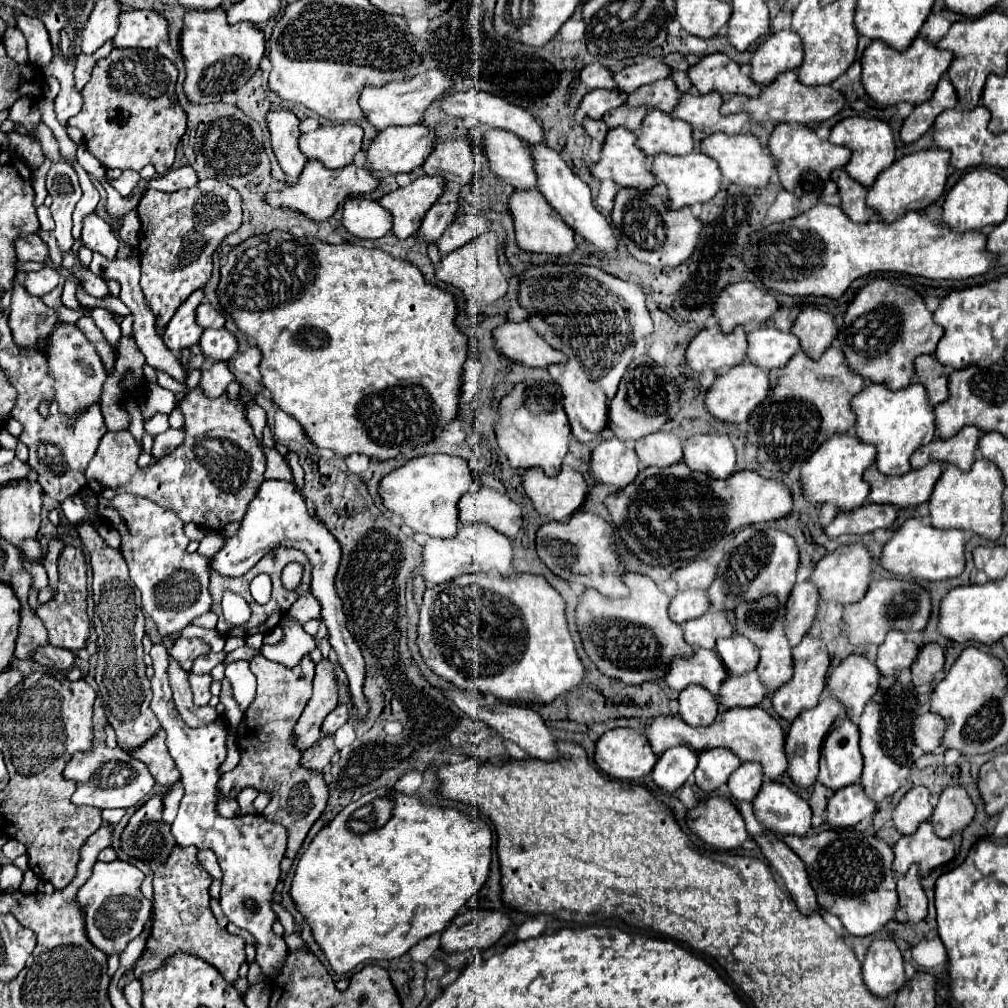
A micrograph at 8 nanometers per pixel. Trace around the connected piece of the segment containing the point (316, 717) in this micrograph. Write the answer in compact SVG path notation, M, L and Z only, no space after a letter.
M328 659L320 661L316 665L316 677L314 677L314 693L302 711L298 723L294 725L294 745L302 751L312 747L316 739L322 735L320 725L324 717L338 705L338 693L336 693L336 675L332 671L332 665Z

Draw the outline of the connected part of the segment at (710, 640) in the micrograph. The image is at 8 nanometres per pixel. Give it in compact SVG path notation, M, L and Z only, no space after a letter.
M708 611L706 615L686 621L684 625L684 637L694 649L714 649L716 639L720 637L730 637L732 635L732 625L728 623L724 613L714 613Z

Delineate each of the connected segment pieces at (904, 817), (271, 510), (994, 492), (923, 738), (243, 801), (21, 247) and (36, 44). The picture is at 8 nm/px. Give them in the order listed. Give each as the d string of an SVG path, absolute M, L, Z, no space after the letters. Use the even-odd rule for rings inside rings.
M914 787L910 789L894 809L894 827L902 835L910 835L918 829L920 823L928 821L932 815L930 805L930 791L926 787Z
M264 481L258 495L250 503L250 509L238 529L238 533L224 541L224 547L208 557L208 567L214 569L218 575L224 577L242 577L248 569L252 569L266 553L276 547L294 547L306 553L312 565L312 583L310 589L322 605L322 619L330 631L330 645L334 647L340 665L344 667L348 681L350 681L350 695L358 707L358 715L364 717L368 711L366 699L362 697L362 681L364 681L364 659L360 647L352 639L350 631L346 629L346 617L342 613L342 603L334 589L334 573L340 561L340 545L334 537L322 527L322 523L308 515L304 497L296 491L294 483L288 481Z
M986 459L974 461L968 473L962 473L954 465L944 465L940 479L930 495L930 519L936 529L962 529L972 531L984 539L996 541L1002 535L1002 475L996 465Z
M924 711L922 715L916 715L912 721L912 737L918 747L924 751L932 751L942 745L942 719L930 711Z
M246 787L246 789L242 789L240 793L238 793L238 805L239 805L239 814L254 814L254 807L252 807L252 803L254 803L254 799L256 799L256 795L258 795L258 791L254 791L252 787Z
M22 235L14 241L18 261L38 261L44 263L48 257L48 247L38 235Z
M18 13L16 27L24 33L24 37L28 41L30 63L48 65L50 57L52 57L52 45L50 45L50 39L48 39L48 33L46 33L46 27L42 25L42 21Z

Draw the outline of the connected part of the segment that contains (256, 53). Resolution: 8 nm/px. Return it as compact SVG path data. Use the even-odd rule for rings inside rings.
M222 7L212 9L212 13L186 11L180 35L180 53L186 67L186 99L190 103L204 105L220 101L226 93L234 93L258 71L258 63L264 57L264 49L264 33L254 23L228 25Z

